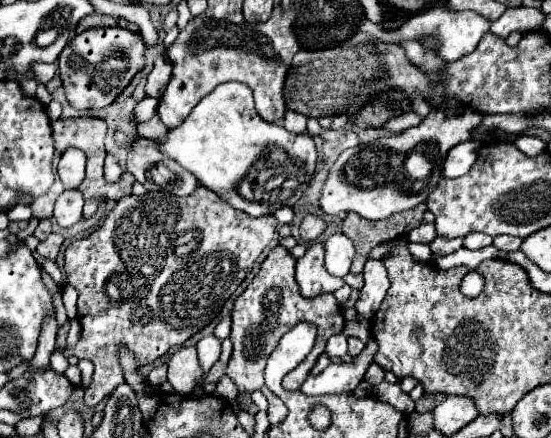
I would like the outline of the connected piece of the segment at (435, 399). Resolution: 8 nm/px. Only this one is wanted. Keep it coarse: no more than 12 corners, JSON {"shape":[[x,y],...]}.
{"shape":[[423,394],[415,402],[415,412],[431,412],[443,394]]}

